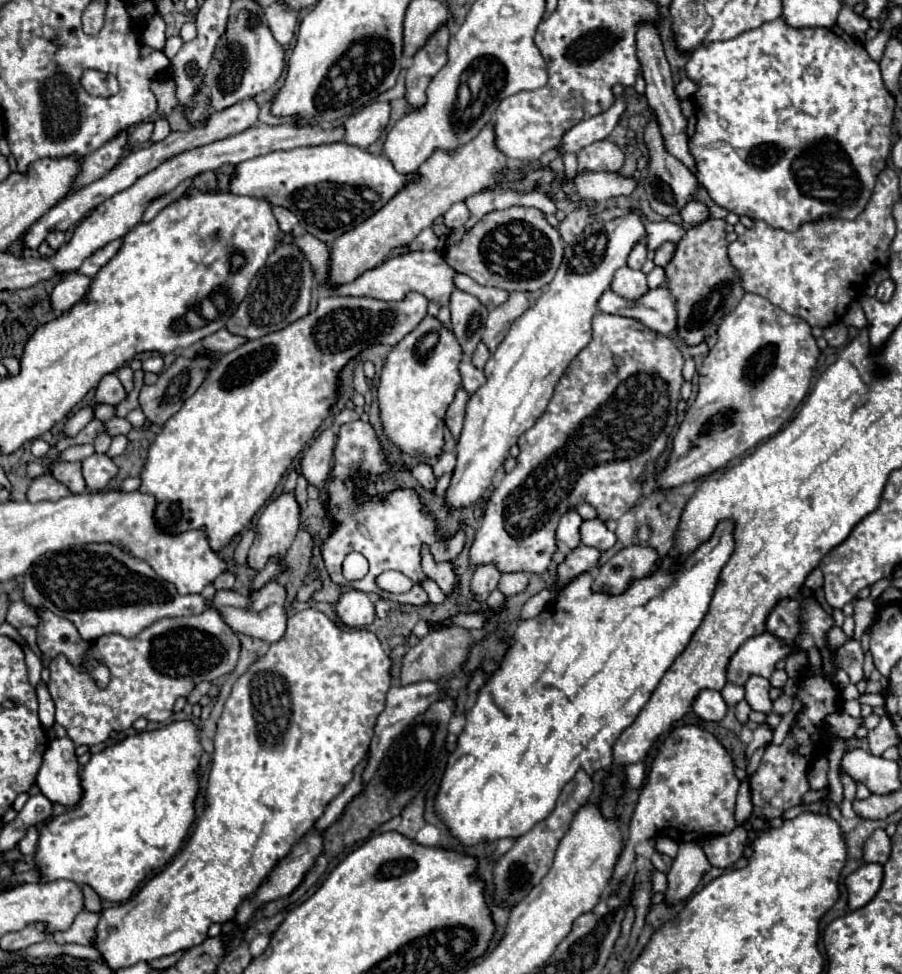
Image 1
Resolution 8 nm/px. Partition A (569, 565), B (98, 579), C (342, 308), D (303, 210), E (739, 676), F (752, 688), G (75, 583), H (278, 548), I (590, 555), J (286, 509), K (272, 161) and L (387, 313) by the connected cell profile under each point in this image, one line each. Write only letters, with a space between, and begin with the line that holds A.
A I
B G
C L
D K
E
F
H J

